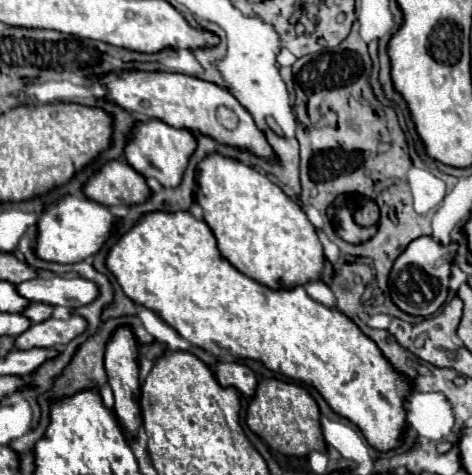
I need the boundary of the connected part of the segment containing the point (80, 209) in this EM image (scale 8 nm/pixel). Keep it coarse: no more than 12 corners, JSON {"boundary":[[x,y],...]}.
{"boundary":[[62,196],[38,218],[36,256],[74,264],[96,254],[116,216]]}

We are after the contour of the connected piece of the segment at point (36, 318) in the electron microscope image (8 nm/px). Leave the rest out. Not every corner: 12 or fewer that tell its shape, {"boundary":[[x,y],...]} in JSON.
{"boundary":[[30,302],[22,312],[30,322],[50,318],[52,306]]}

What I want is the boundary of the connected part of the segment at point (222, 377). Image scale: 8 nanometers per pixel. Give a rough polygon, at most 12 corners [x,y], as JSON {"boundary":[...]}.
{"boundary":[[218,362],[220,386],[248,394],[256,390],[256,374],[246,364]]}

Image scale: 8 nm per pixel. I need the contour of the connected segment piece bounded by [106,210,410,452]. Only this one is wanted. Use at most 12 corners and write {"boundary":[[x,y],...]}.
{"boundary":[[188,210],[108,248],[134,304],[314,386],[374,448],[410,384],[348,316],[220,256]]}

